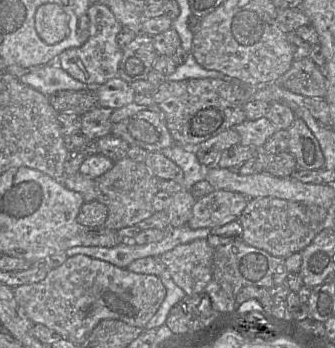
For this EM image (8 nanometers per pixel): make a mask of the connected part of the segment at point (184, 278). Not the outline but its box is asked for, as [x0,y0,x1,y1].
[159,239,213,296]

